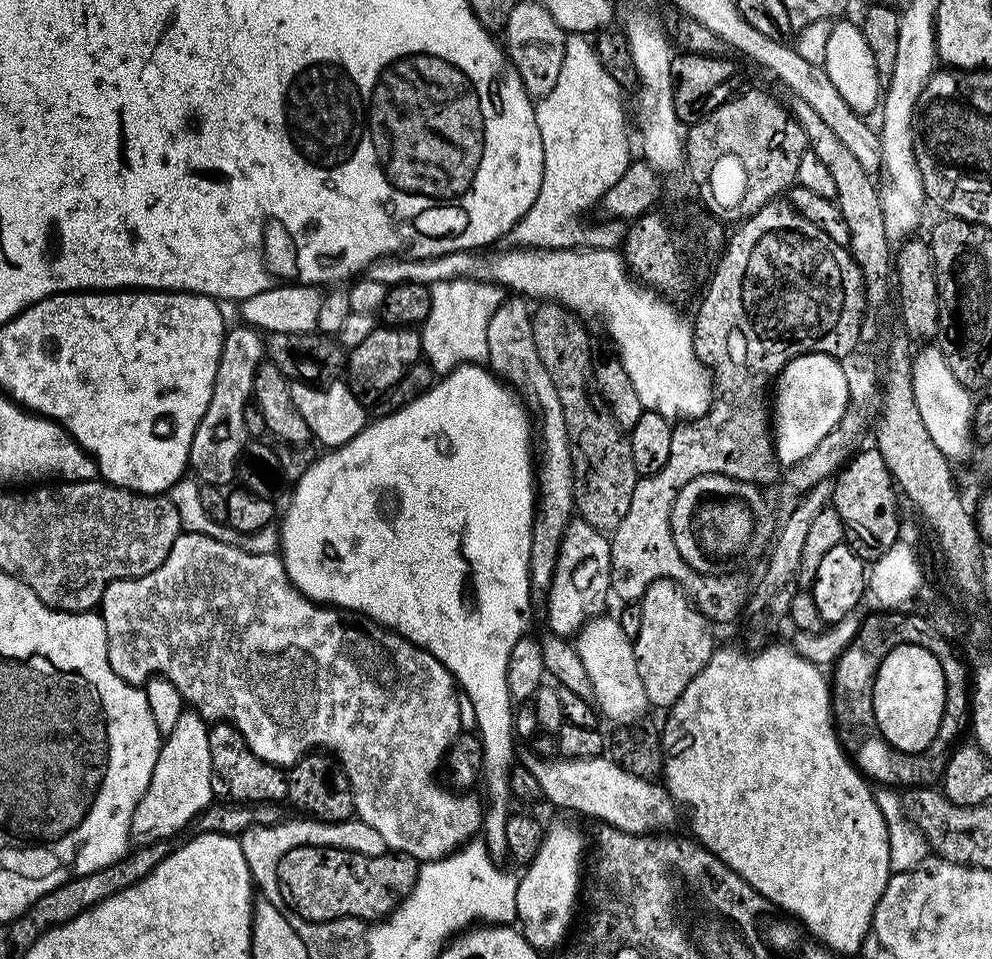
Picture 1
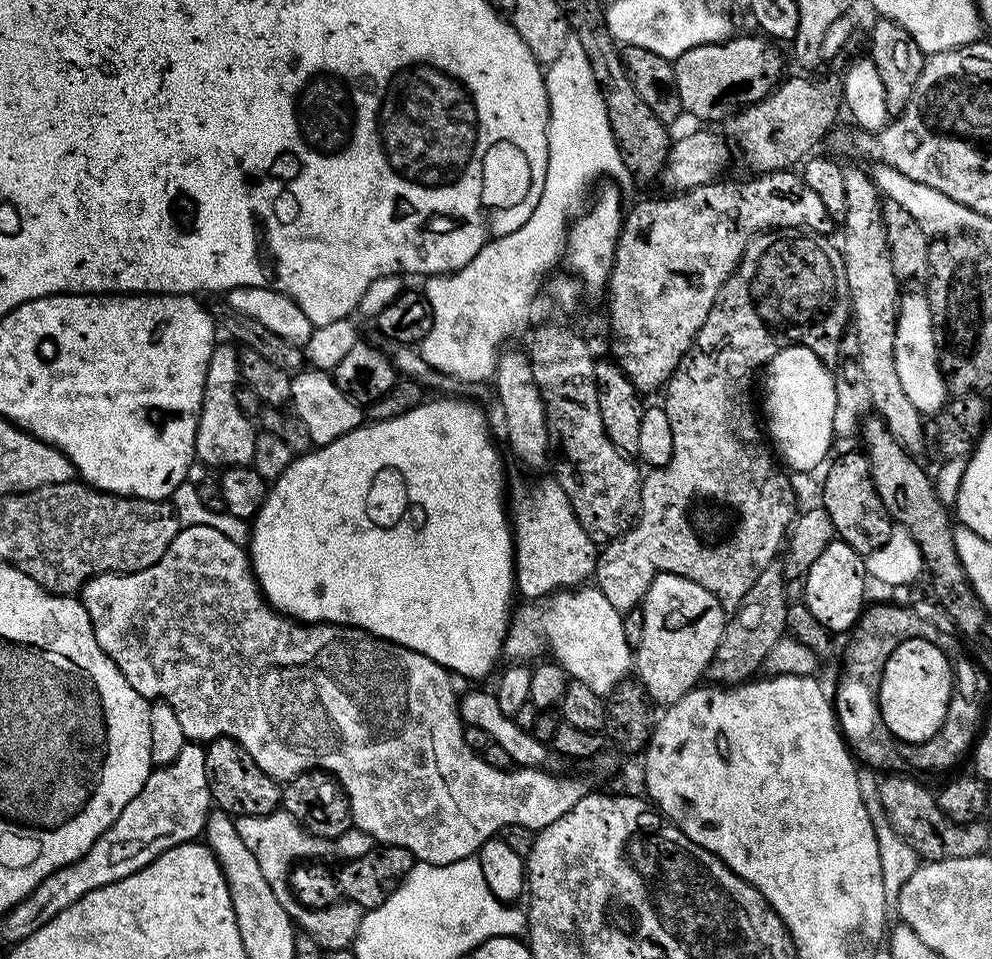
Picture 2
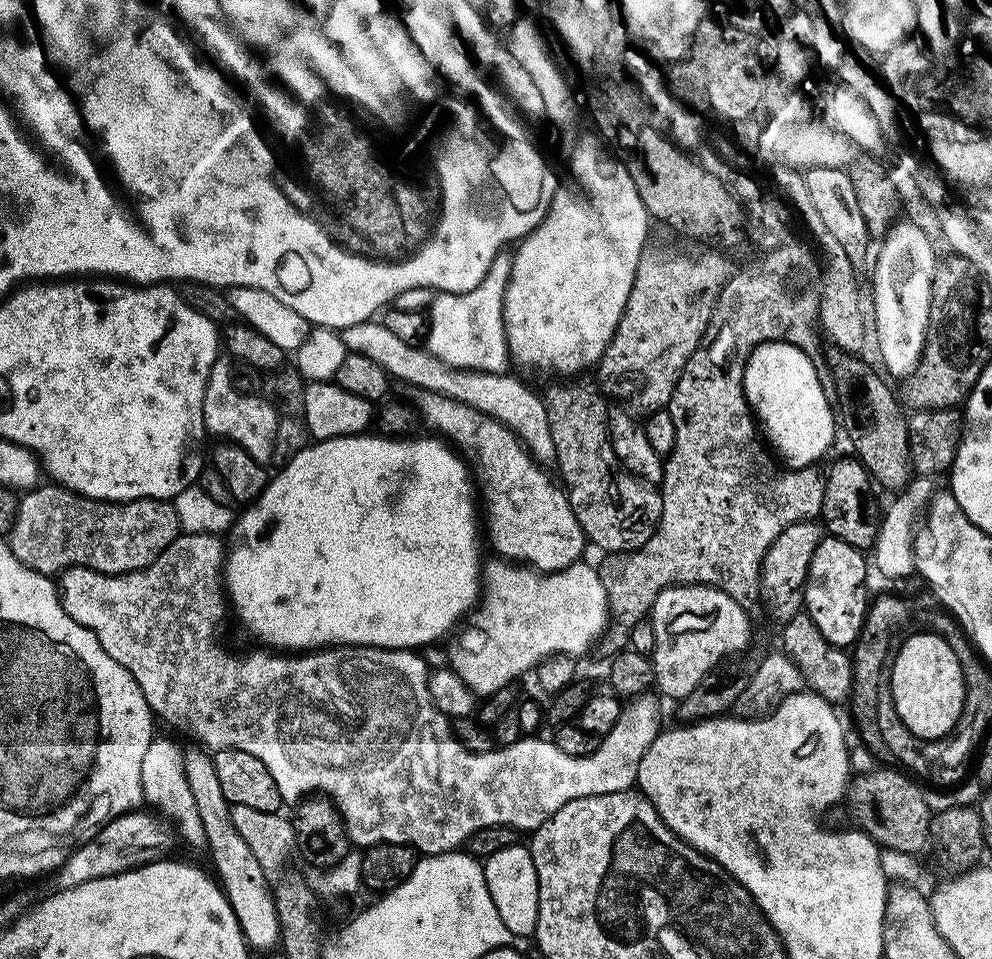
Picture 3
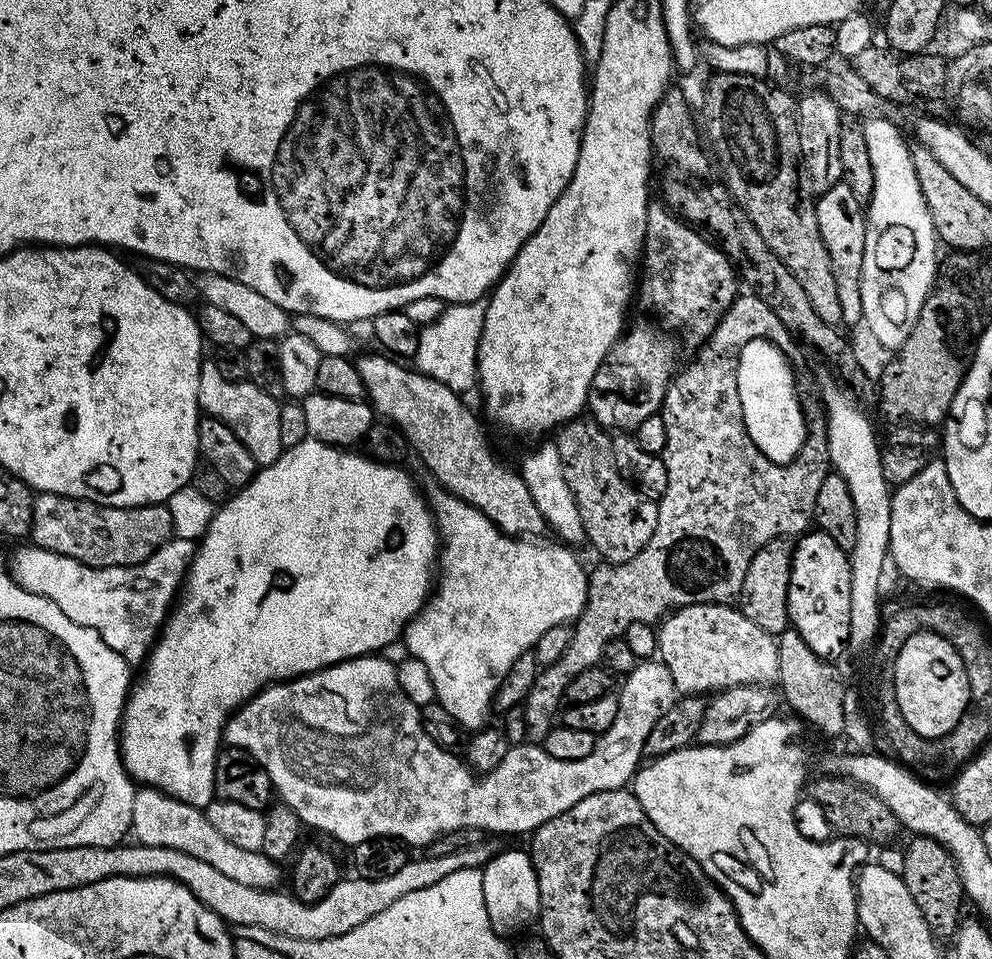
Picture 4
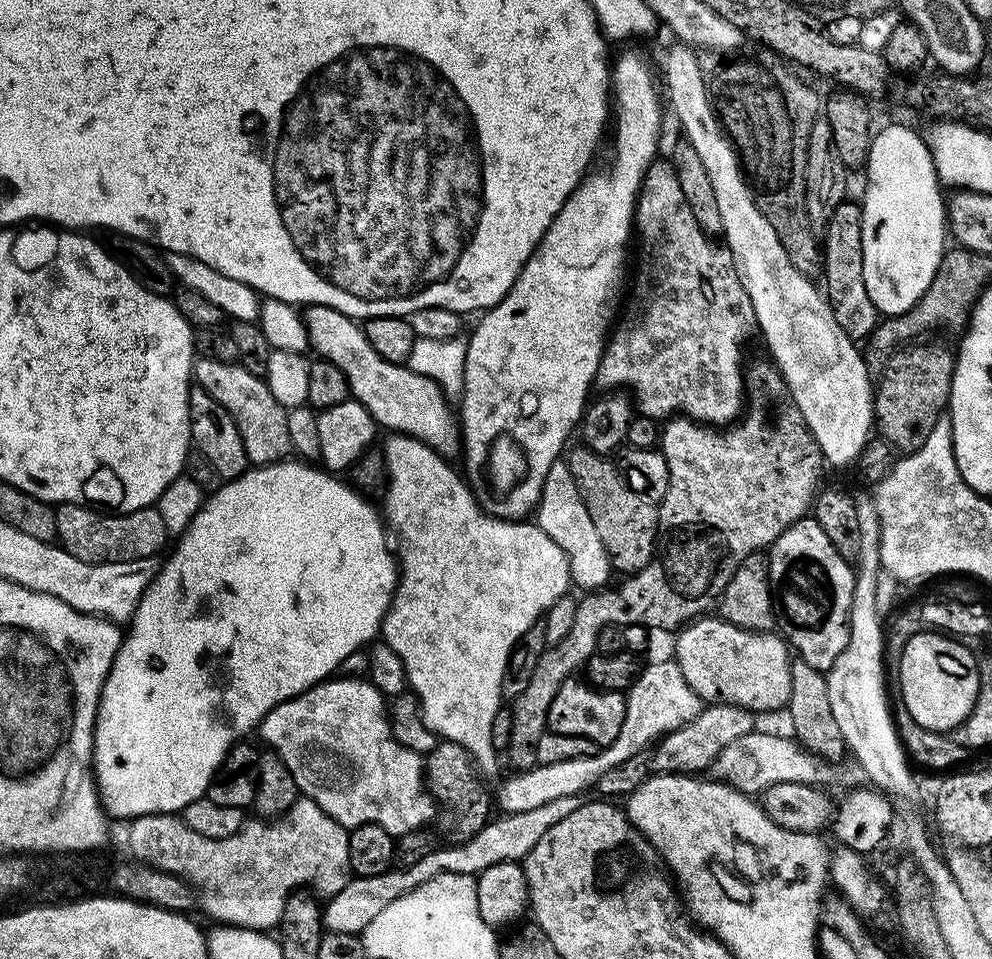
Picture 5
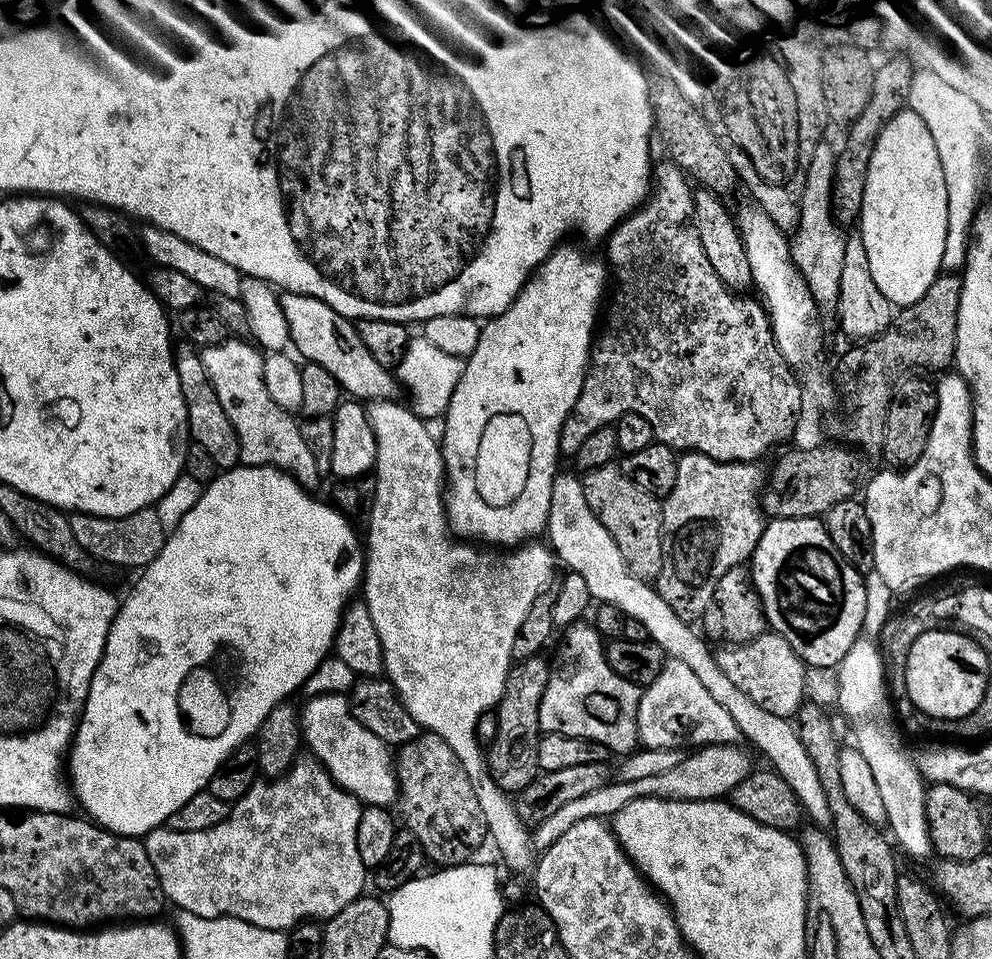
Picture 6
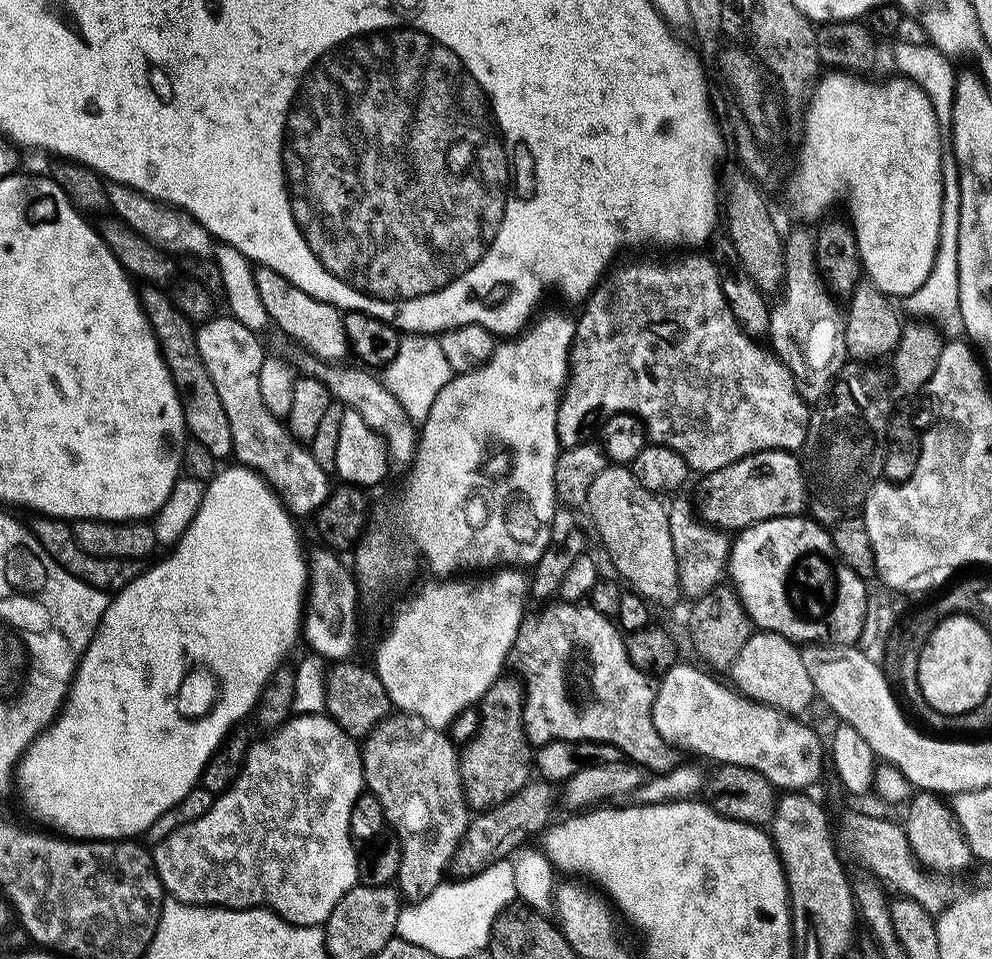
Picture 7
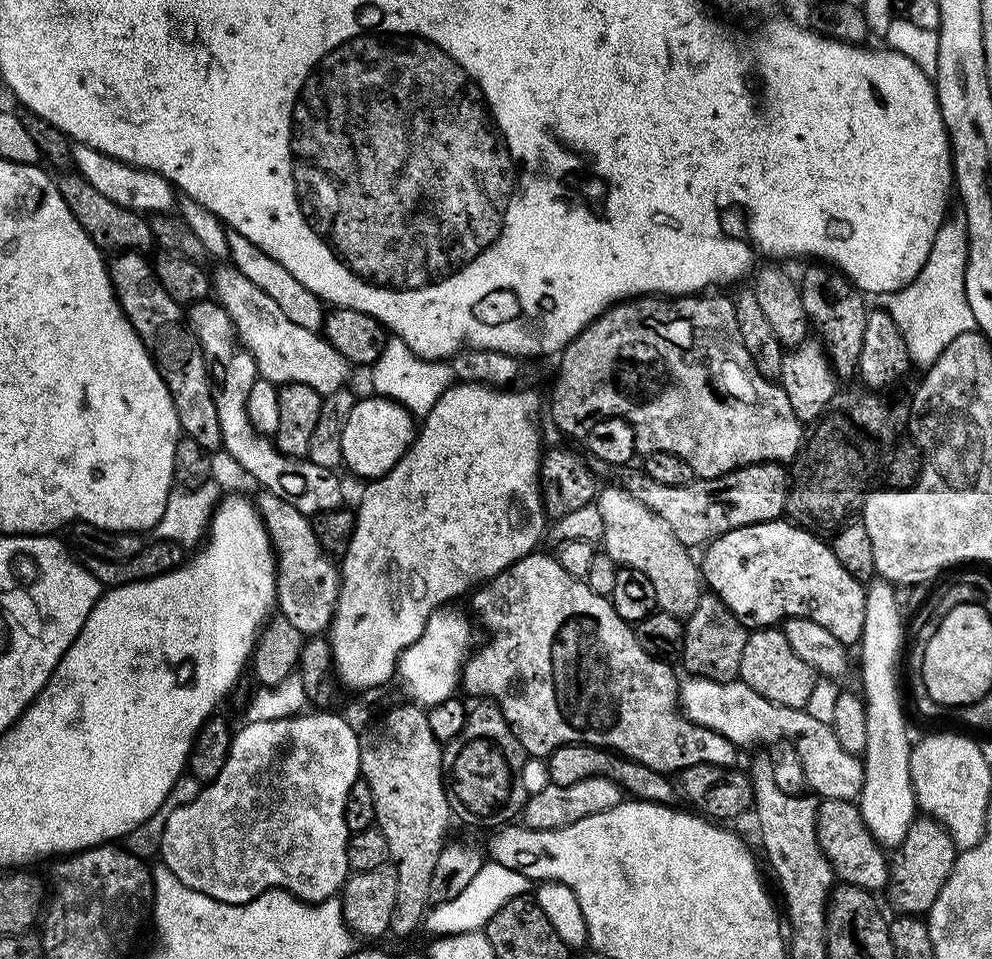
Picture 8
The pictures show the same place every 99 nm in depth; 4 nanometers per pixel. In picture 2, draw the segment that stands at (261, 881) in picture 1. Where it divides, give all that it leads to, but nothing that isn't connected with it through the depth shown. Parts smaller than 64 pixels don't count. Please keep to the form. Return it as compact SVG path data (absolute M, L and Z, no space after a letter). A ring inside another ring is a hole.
M283 810L279 812L271 812L269 816L238 816L235 817L235 823L238 834L242 838L242 842L246 844L247 849L254 854L255 861L258 862L259 869L262 870L263 877L270 882L270 887L274 890L274 894L278 894L278 902L282 902L285 906L293 903L294 897L290 887L290 869L297 863L298 858L303 852L313 852L313 857L324 858L320 856L344 856L343 858L355 858L365 852L371 852L374 847L374 841L371 836L367 836L365 832L359 830L351 830L342 834L336 839L324 839L309 835L305 831L303 825L295 820L288 812Z

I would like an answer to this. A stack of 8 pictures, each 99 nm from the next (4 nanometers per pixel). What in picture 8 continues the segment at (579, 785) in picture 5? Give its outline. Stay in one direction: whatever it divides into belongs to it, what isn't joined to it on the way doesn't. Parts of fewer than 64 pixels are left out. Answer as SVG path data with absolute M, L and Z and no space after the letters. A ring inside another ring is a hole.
M688 678L680 684L679 705L685 716L703 728L725 736L737 749L744 750L751 744L772 744L775 740L793 740L804 776L811 791L825 800L850 800L859 797L864 785L864 762L855 752L848 752L838 742L834 730L818 718L810 718L807 710L778 706L762 694L750 690L739 679L730 682L714 682Z

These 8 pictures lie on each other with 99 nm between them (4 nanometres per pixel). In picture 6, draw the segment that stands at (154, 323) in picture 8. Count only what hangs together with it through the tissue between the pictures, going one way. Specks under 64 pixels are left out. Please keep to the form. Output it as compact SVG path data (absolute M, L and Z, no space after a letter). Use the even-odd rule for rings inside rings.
M187 342L175 345L174 359L178 370L178 386L182 386L182 398L186 402L186 418L191 443L202 446L210 458L214 458L217 469L227 470L240 464L240 447L238 434L234 434L234 426L230 426L230 418L226 418L226 410L222 410L222 402L218 402L218 394L214 394L214 386L206 374L206 366L202 366L199 351Z

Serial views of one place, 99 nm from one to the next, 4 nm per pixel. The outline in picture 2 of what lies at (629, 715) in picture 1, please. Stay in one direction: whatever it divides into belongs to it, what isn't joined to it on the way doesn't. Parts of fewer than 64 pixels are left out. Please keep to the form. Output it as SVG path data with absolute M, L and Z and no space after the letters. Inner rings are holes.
M577 586L571 590L561 590L553 592L551 596L547 597L543 602L526 602L524 606L520 607L518 612L513 613L509 628L502 640L502 652L509 661L512 662L528 662L530 658L534 657L542 648L542 639L552 640L552 652L555 663L562 665L565 672L568 673L572 680L581 680L586 682L586 686L590 686L596 693L602 697L607 697L608 693L625 680L625 678L633 671L634 668L634 648L633 645L626 642L626 630L624 629L624 617L614 606L610 606L610 598L606 598L606 594L602 594L599 588L595 586Z

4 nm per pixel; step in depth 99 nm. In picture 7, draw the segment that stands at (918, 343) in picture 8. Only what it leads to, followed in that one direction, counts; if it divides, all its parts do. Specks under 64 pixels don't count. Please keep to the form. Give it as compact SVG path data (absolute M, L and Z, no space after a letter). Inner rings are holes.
M946 152L941 155L941 160L943 162L940 184L943 194L942 218L940 219L939 244L934 258L934 266L926 278L926 282L922 282L922 286L918 286L918 290L914 290L914 294L903 297L902 304L904 306L902 305L902 308L905 313L909 312L909 317L935 324L945 337L956 338L964 332L960 303L958 302L958 214L961 210L961 190L956 159L950 152Z

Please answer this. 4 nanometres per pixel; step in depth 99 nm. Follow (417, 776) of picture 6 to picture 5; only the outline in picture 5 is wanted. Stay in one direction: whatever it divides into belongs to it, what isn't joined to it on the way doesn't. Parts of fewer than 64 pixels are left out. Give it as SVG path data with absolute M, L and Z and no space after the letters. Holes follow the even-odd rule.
M441 739L424 760L424 774L427 791L431 792L433 800L442 809L444 828L448 831L447 843L458 845L474 838L488 823L490 814L488 814L488 792L483 784L485 781L476 765L472 763L472 755L462 746Z

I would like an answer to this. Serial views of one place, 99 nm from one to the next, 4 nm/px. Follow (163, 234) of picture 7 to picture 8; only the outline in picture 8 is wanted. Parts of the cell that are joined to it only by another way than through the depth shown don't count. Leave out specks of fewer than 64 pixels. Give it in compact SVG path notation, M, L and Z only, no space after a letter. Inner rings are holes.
M76 144L72 148L72 162L75 171L86 178L94 190L100 191L105 198L110 198L110 202L118 202L118 206L141 214L168 214L177 207L178 196L172 183L149 168L135 168L133 164L110 158L85 144Z

